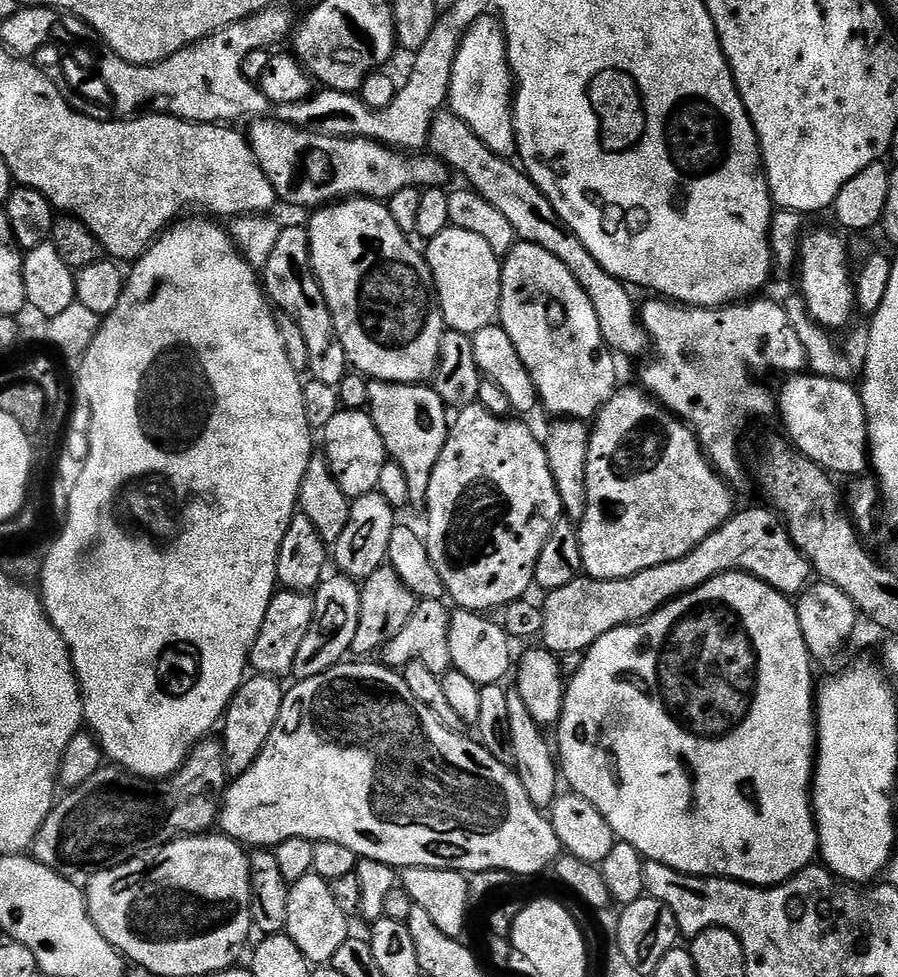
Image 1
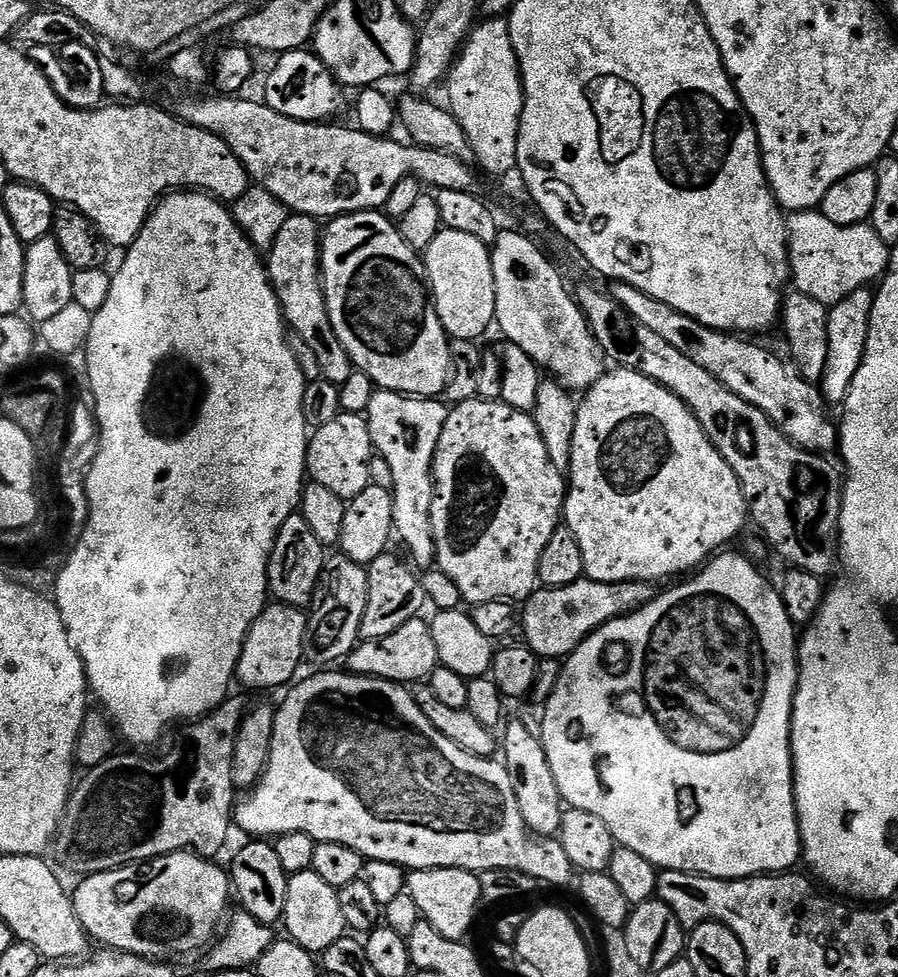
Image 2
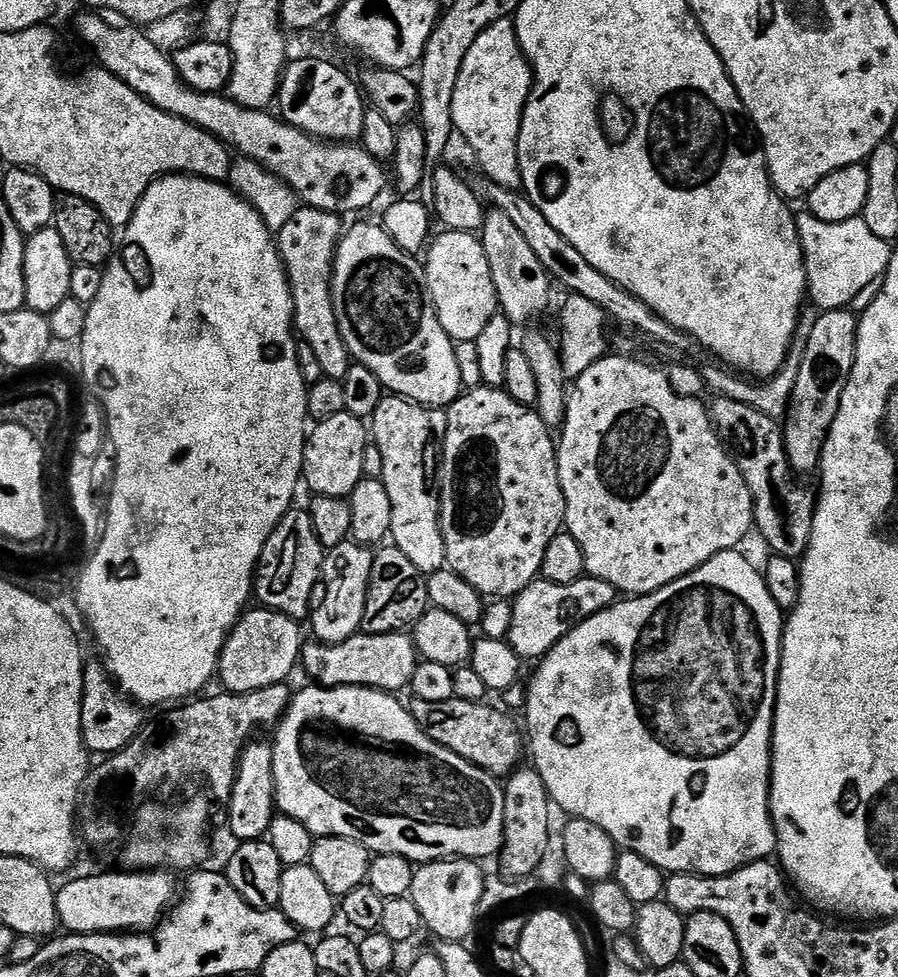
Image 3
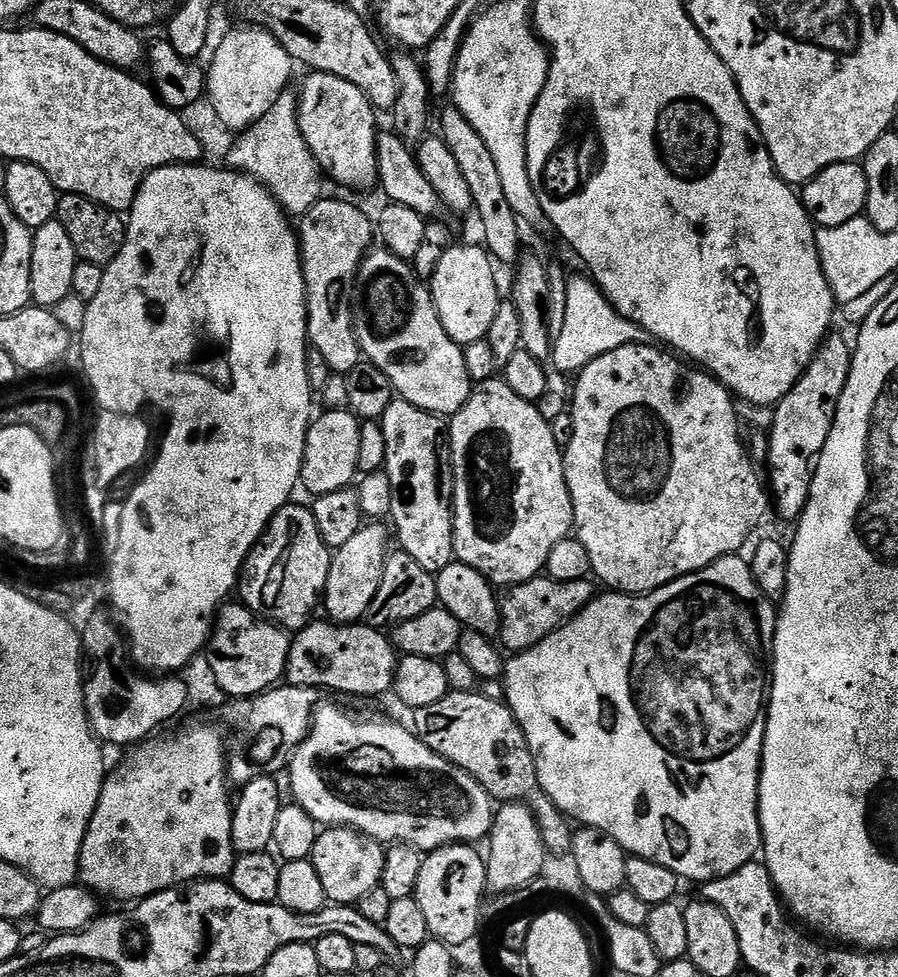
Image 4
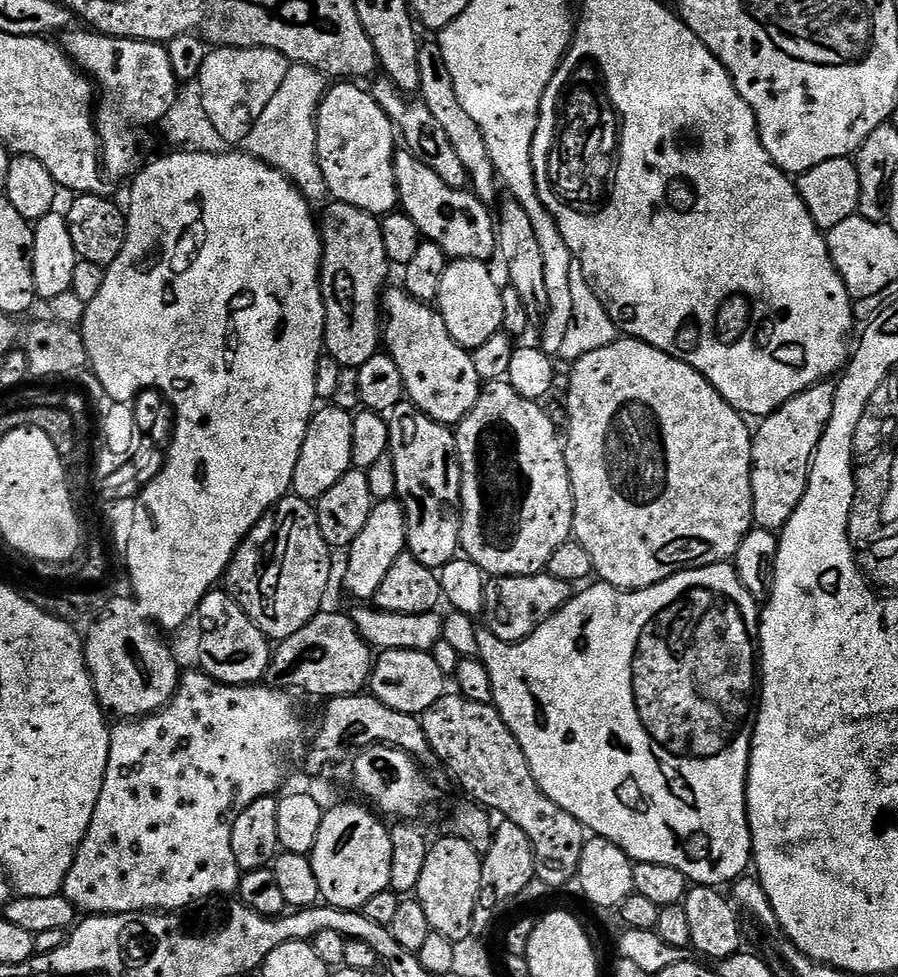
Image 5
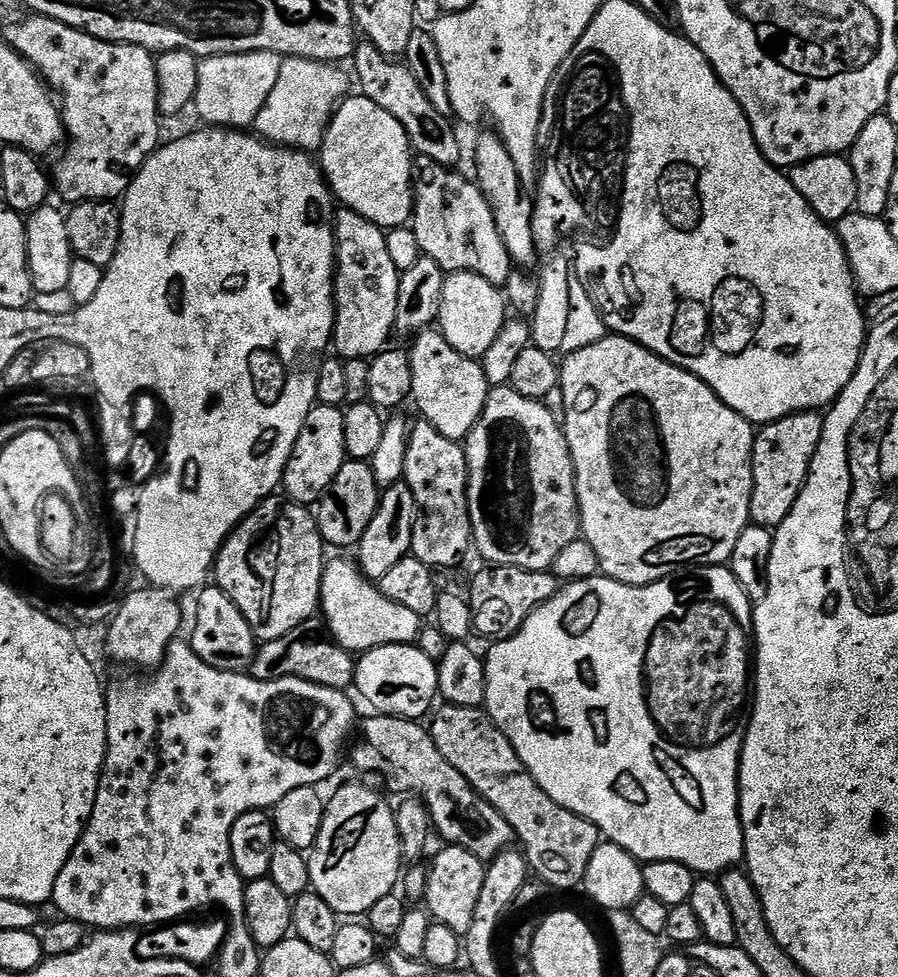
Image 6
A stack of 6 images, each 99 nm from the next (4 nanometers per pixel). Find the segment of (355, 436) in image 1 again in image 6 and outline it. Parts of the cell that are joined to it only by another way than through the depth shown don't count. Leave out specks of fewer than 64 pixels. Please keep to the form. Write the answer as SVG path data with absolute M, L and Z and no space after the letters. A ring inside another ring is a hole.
M317 403L310 410L310 414L306 414L306 422L302 422L302 434L298 434L298 442L294 442L290 462L284 471L283 495L298 504L315 505L334 482L334 474L342 470L345 459L346 430L343 411L334 406Z

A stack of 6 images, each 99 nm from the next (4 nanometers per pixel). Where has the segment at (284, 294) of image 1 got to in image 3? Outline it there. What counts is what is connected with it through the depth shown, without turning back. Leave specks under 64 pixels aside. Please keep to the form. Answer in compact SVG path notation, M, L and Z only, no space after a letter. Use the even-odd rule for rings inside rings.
M302 206L282 226L278 233L280 256L288 272L288 285L292 287L294 302L294 328L300 340L310 342L314 355L322 365L329 380L344 381L353 366L353 358L348 353L346 342L340 333L336 304L332 300L332 274L336 262L336 247L346 231L341 217L335 212Z

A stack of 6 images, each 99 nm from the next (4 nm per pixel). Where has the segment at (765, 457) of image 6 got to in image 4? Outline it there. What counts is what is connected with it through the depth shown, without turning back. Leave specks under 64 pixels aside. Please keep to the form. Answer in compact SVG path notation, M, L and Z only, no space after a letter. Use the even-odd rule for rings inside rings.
M835 334L829 335L825 339L824 343L821 344L819 350L816 351L816 357L810 362L810 366L802 374L802 378L798 381L793 388L788 391L788 393L780 399L780 403L775 405L772 414L772 426L768 429L766 435L768 437L768 455L766 457L766 463L768 463L768 480L767 483L770 485L770 496L774 501L774 508L776 504L776 512L784 520L792 520L791 522L799 521L800 515L804 512L804 507L808 501L808 495L810 494L810 486L812 485L812 473L814 471L814 465L816 462L816 457L820 455L820 451L826 446L826 438L830 434L832 429L832 423L836 417L836 411L838 410L838 402L842 398L842 390L846 390L846 378L850 378L850 366L852 365L852 354L854 348L851 343L848 344L840 336L835 336Z

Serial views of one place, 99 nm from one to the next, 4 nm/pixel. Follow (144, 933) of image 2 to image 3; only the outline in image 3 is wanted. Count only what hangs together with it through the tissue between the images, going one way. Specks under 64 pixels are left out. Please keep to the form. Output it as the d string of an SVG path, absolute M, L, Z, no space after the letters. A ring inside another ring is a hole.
M168 870L119 871L104 872L101 876L80 876L69 884L59 885L56 894L59 927L72 934L144 934L155 929L173 907L176 880L172 876L175 875Z

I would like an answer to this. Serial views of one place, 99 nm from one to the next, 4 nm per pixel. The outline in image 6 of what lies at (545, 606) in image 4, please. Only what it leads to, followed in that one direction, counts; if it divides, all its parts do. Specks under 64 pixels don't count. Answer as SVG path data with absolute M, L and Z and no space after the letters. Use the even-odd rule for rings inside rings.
M505 564L484 566L484 569L472 580L472 596L470 595L472 627L477 633L481 632L482 635L489 636L489 641L508 640L523 626L526 618L530 618L530 614L534 609L542 606L542 602L554 598L557 590L558 581L551 571L531 572L514 566L506 566Z

